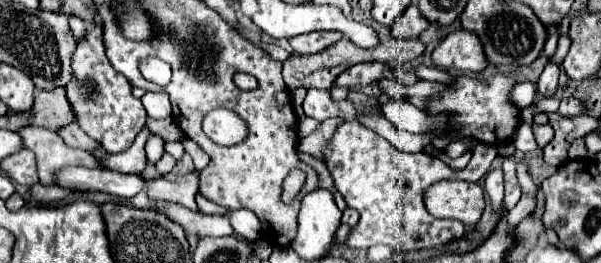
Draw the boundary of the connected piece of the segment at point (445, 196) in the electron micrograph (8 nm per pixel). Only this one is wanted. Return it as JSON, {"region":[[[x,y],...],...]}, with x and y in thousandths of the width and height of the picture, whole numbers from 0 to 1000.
{"region":[[[744,681],[720,696],[707,741],[707,795],[727,833],[760,833],[777,863],[794,856],[807,795],[804,711],[797,696]]]}

